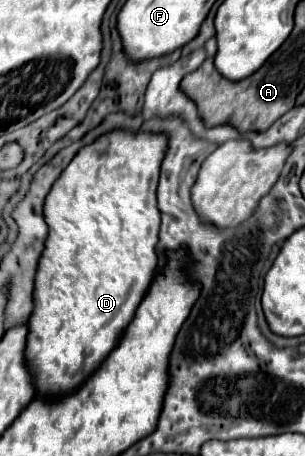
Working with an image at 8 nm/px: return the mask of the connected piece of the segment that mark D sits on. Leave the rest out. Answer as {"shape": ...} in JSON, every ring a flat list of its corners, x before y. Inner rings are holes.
{"shape":[[117,129,117,131,105,133,105,135,97,137,93,143,89,143,77,151,73,161,67,165,65,173,61,173,61,177,53,183,53,189,45,197,45,223,49,225,49,235,47,235,45,251,43,251,43,257,41,257,39,269,37,269,35,293,33,293,35,309,29,317,29,335,27,335,27,351,25,351,27,363,35,375,37,395,45,395,45,397,57,395,59,397,59,395,67,395,67,393,75,391,99,367,99,363,105,359,105,353,109,353,119,343,123,329,133,319,137,305,141,303,145,291,149,289,149,285,153,281,153,271,157,269,157,249,155,247,159,241,157,235,159,235,159,223,161,223,155,191,157,191,157,181,159,181,159,167,165,157,165,151,167,151,167,139,169,137,165,137,165,133,147,133,147,131,133,133,133,131]]}

